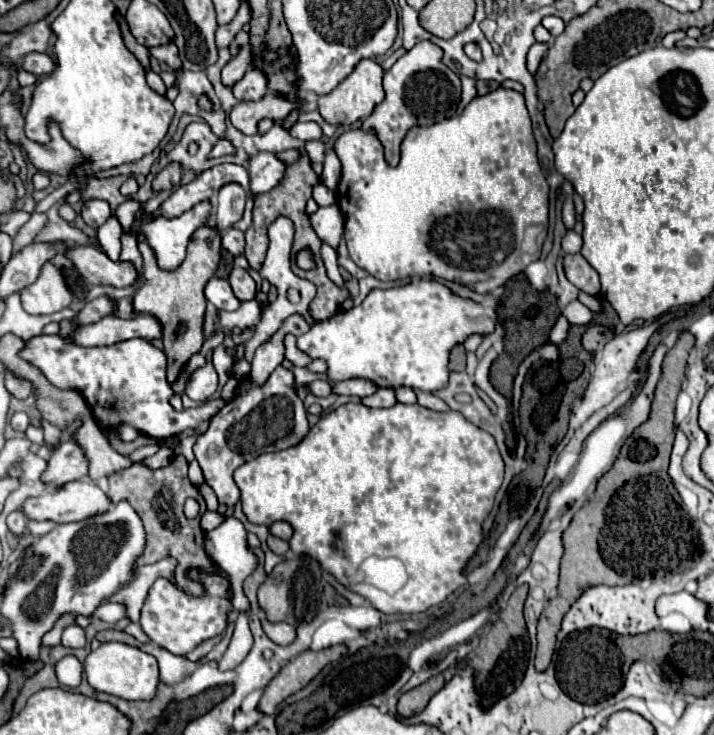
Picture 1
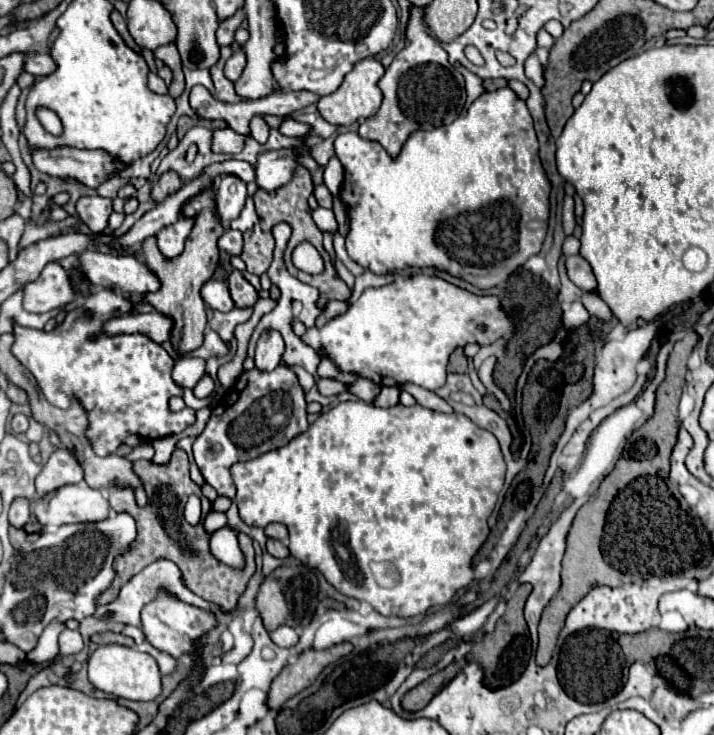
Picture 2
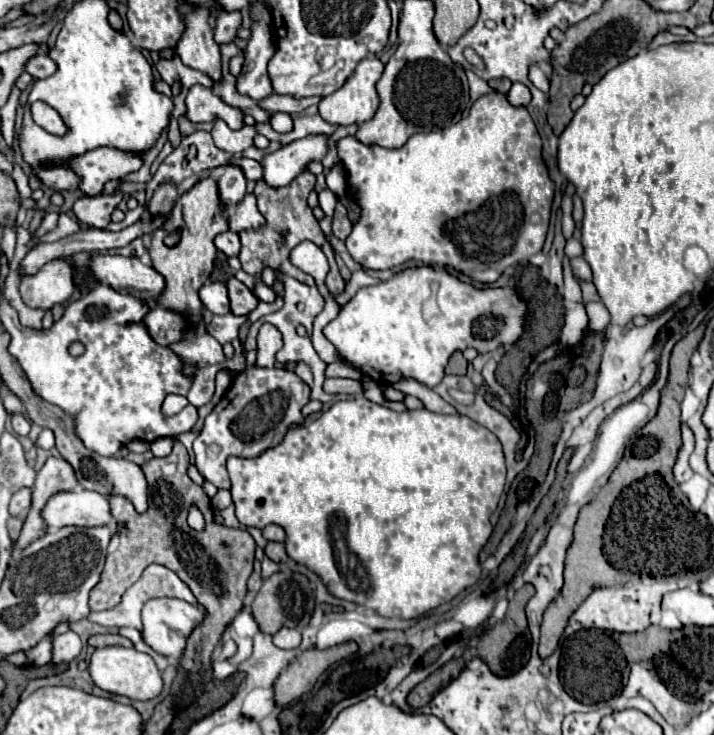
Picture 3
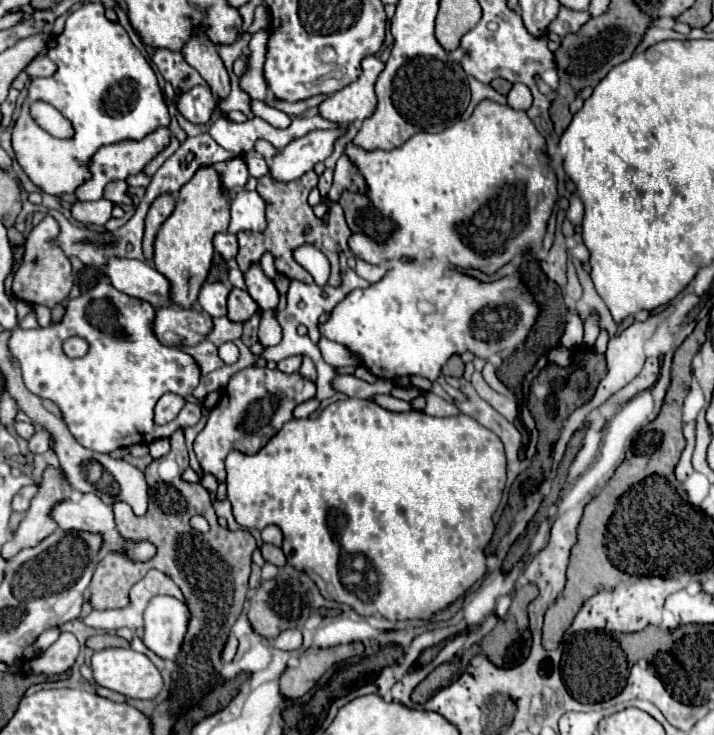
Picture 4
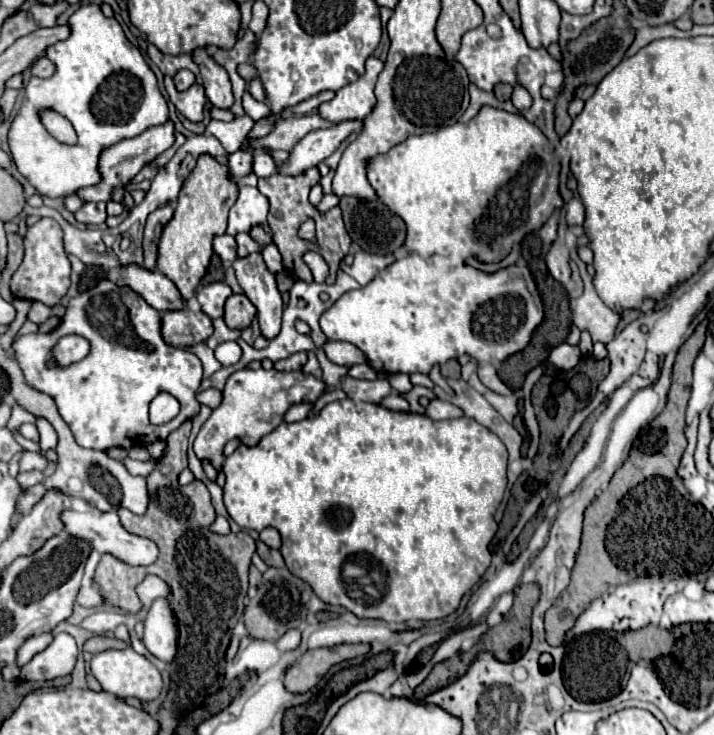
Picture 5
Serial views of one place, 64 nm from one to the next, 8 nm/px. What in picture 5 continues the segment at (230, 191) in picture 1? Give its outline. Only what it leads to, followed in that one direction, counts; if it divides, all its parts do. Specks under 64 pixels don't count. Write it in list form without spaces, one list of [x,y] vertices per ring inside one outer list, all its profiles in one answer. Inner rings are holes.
[[[248,144],[228,156],[228,170],[234,180],[240,180],[252,170],[252,148]]]

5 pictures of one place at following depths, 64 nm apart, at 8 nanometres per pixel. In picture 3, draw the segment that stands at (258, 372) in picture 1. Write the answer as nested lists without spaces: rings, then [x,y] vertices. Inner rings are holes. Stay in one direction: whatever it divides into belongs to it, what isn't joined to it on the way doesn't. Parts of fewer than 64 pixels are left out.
[[[262,324],[257,336],[256,366],[273,368],[276,362],[275,355],[280,346],[283,346],[280,330],[272,328],[272,324]]]

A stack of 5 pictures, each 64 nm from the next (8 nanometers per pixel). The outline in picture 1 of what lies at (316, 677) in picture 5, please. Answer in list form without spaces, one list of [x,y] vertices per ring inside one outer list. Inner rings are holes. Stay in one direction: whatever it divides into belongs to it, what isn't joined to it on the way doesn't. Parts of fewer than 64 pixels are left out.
[[[344,644],[340,646],[332,646],[320,652],[312,652],[306,650],[302,654],[298,654],[294,660],[290,660],[266,686],[264,696],[260,700],[260,710],[264,714],[274,714],[278,704],[284,702],[288,696],[296,694],[298,690],[302,690],[304,686],[308,686],[308,682],[330,662],[338,660],[340,656],[344,656],[348,652],[348,648]]]

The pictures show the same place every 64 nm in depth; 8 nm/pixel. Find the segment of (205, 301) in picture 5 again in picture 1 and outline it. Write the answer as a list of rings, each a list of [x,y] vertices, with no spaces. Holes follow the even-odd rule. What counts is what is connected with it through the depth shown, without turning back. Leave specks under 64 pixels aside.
[[[212,278],[206,284],[204,294],[206,294],[206,300],[210,304],[214,304],[218,310],[236,310],[240,306],[240,300],[232,294],[232,288],[230,288],[228,280]]]

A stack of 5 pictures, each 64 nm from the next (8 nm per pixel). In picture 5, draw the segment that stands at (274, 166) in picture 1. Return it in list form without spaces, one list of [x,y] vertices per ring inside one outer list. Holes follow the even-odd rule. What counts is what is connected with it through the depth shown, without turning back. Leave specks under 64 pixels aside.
[[[346,120],[340,124],[334,124],[326,130],[310,132],[290,152],[290,160],[286,164],[280,164],[280,170],[284,174],[296,176],[296,174],[304,172],[306,168],[312,168],[318,162],[322,162],[324,158],[328,158],[340,146],[342,140],[346,140],[352,132],[360,132],[360,130],[362,130],[360,120]]]

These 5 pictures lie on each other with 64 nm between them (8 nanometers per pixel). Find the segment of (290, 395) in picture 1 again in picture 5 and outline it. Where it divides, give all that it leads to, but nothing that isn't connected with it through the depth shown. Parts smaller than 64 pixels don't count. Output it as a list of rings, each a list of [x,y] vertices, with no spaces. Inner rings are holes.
[[[238,370],[226,380],[224,398],[218,408],[212,410],[210,418],[200,428],[196,440],[194,440],[194,452],[198,458],[208,458],[216,470],[222,468],[224,456],[222,448],[228,440],[240,438],[242,444],[254,446],[258,440],[266,434],[270,434],[280,422],[284,412],[292,406],[290,400],[290,388],[292,386],[304,386],[310,388],[310,394],[306,394],[306,402],[318,400],[326,392],[326,384],[320,378],[314,378],[306,372],[278,372],[278,370]],[[274,416],[274,418],[272,418]]]

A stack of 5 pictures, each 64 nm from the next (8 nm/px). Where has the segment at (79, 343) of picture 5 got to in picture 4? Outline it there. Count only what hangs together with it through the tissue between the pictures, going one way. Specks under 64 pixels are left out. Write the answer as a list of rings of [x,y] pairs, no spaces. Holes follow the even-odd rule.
[[[72,336],[68,340],[64,340],[62,344],[62,350],[68,358],[82,358],[86,352],[88,352],[88,342],[84,338],[78,338],[78,336]]]

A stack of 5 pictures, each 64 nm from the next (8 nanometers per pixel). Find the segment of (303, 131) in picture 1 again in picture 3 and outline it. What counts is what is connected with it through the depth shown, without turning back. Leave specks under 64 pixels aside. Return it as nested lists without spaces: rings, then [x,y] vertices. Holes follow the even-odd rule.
[[[272,112],[270,114],[270,126],[276,132],[290,132],[292,130],[292,118],[284,112]]]

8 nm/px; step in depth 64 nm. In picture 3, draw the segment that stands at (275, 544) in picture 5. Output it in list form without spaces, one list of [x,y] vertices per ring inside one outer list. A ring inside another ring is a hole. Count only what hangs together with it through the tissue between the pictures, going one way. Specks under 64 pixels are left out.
[[[268,524],[264,530],[262,530],[262,534],[264,534],[264,538],[266,540],[272,540],[272,542],[284,542],[284,530],[280,528],[280,526],[276,526],[276,524]]]

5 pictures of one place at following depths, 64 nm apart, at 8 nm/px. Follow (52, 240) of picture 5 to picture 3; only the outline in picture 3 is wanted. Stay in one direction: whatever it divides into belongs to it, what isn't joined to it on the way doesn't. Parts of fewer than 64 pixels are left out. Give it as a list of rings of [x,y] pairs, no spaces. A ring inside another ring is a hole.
[[[48,212],[40,224],[40,228],[34,232],[34,238],[40,238],[44,234],[48,234],[50,230],[56,228],[56,222],[58,222],[58,212]],[[50,260],[36,276],[20,278],[20,296],[30,308],[50,310],[54,304],[64,304],[72,292],[72,266],[64,260]]]

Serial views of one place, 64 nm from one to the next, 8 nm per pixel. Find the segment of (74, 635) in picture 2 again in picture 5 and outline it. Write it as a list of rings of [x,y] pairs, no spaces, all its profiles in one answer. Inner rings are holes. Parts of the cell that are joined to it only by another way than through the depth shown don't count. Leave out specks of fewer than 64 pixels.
[[[56,634],[46,650],[38,652],[21,668],[21,680],[48,682],[60,676],[68,676],[74,670],[78,656],[76,642],[70,634]]]

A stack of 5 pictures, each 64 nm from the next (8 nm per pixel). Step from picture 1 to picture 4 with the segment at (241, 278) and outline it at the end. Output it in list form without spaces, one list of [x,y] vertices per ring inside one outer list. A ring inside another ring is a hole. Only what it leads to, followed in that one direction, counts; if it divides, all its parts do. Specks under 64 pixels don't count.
[[[232,288],[228,296],[228,320],[232,322],[246,322],[258,312],[258,304],[250,298],[246,290]]]

